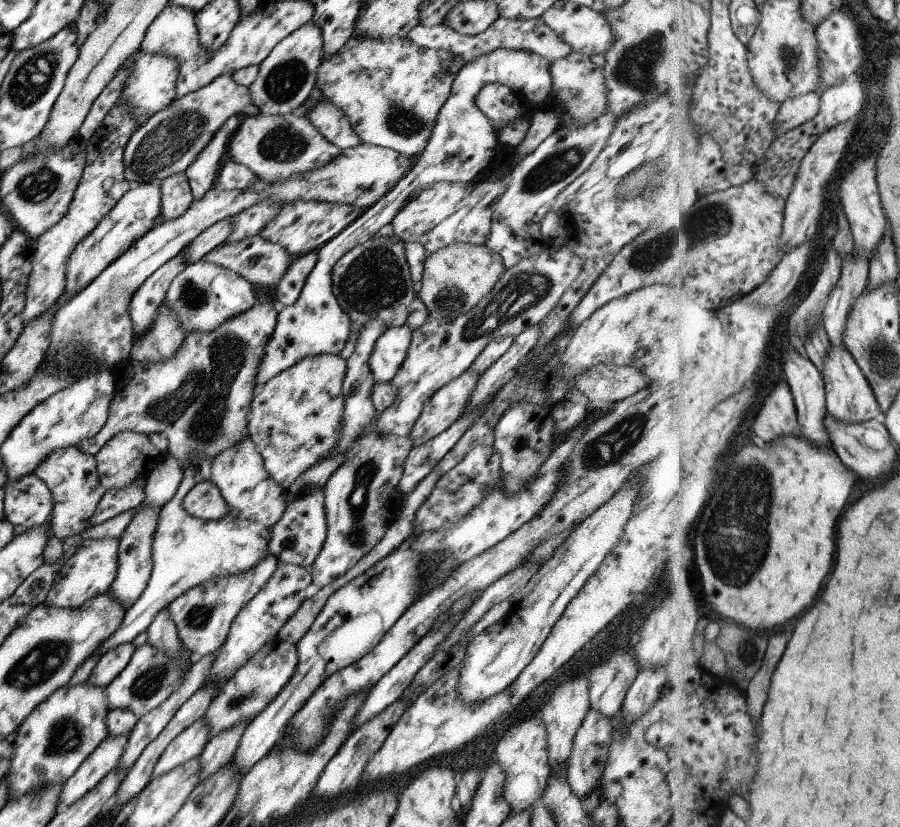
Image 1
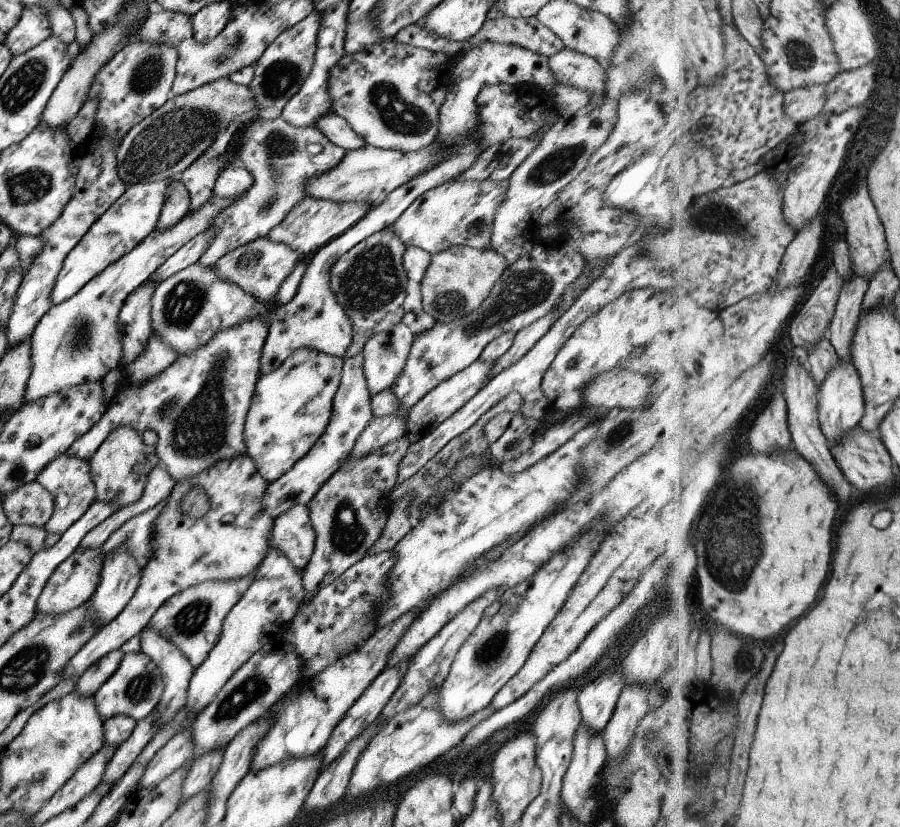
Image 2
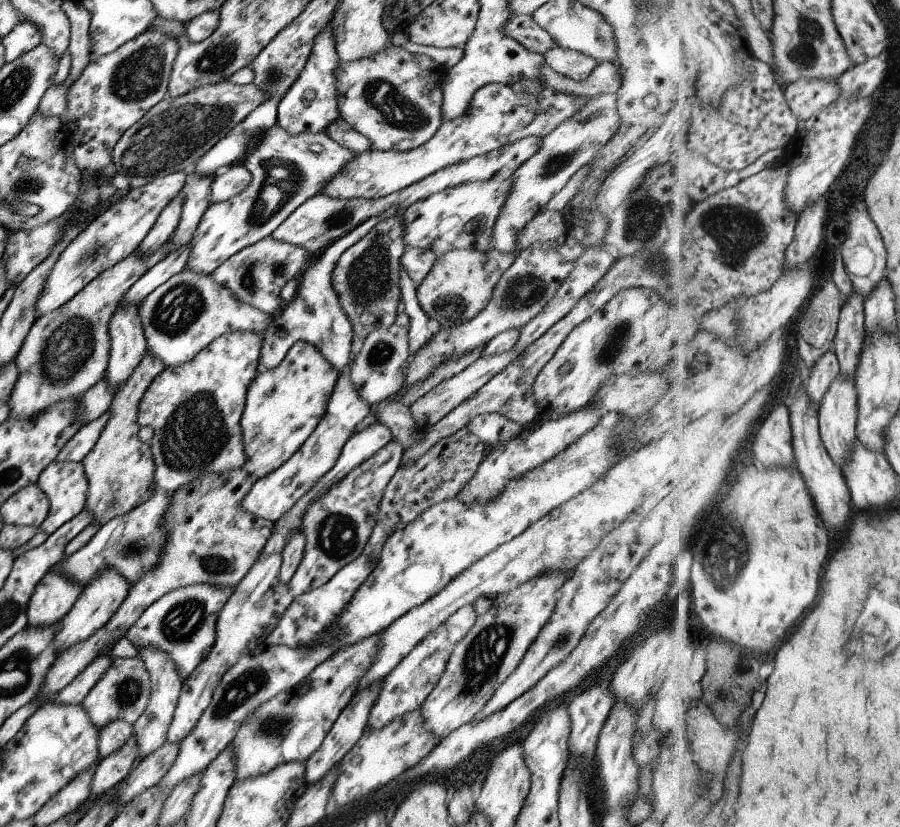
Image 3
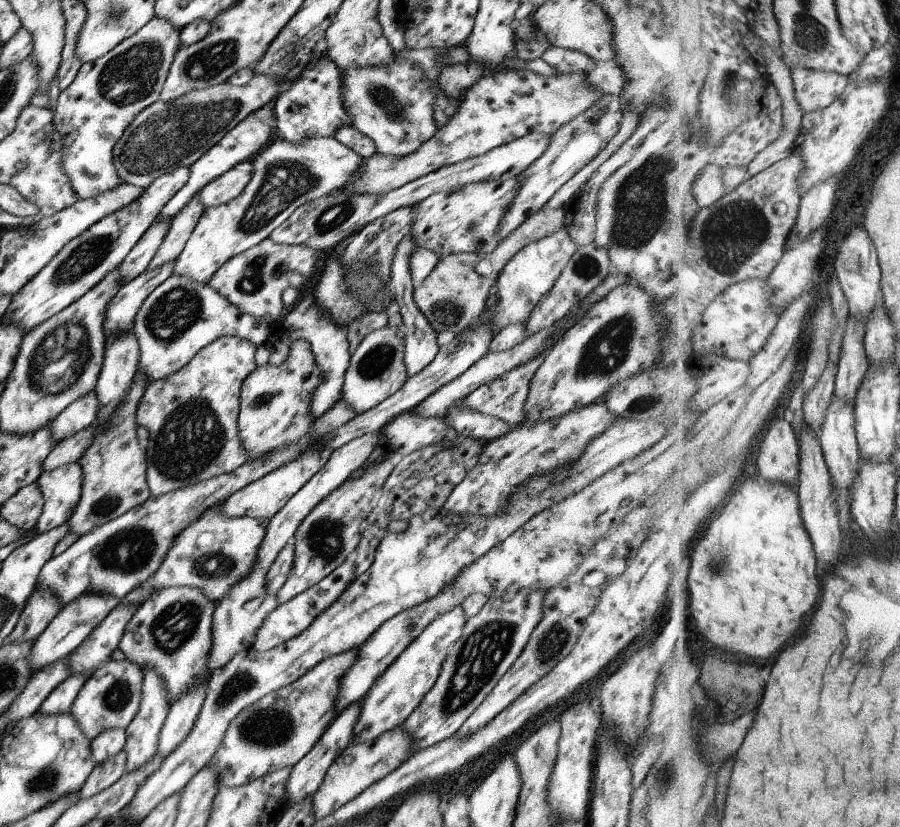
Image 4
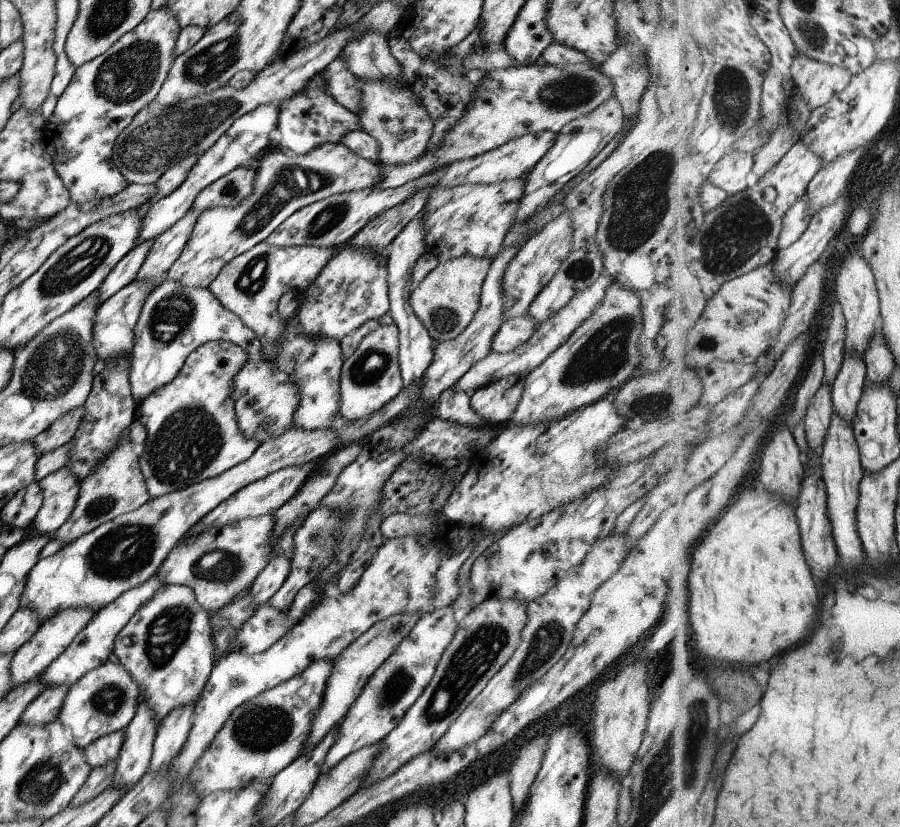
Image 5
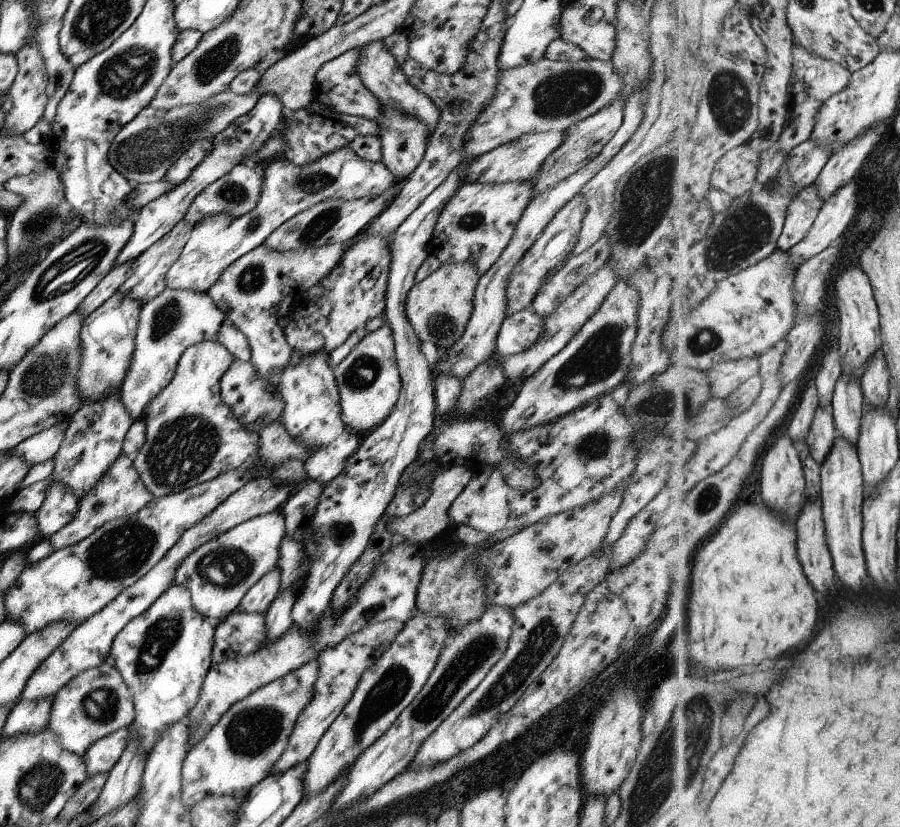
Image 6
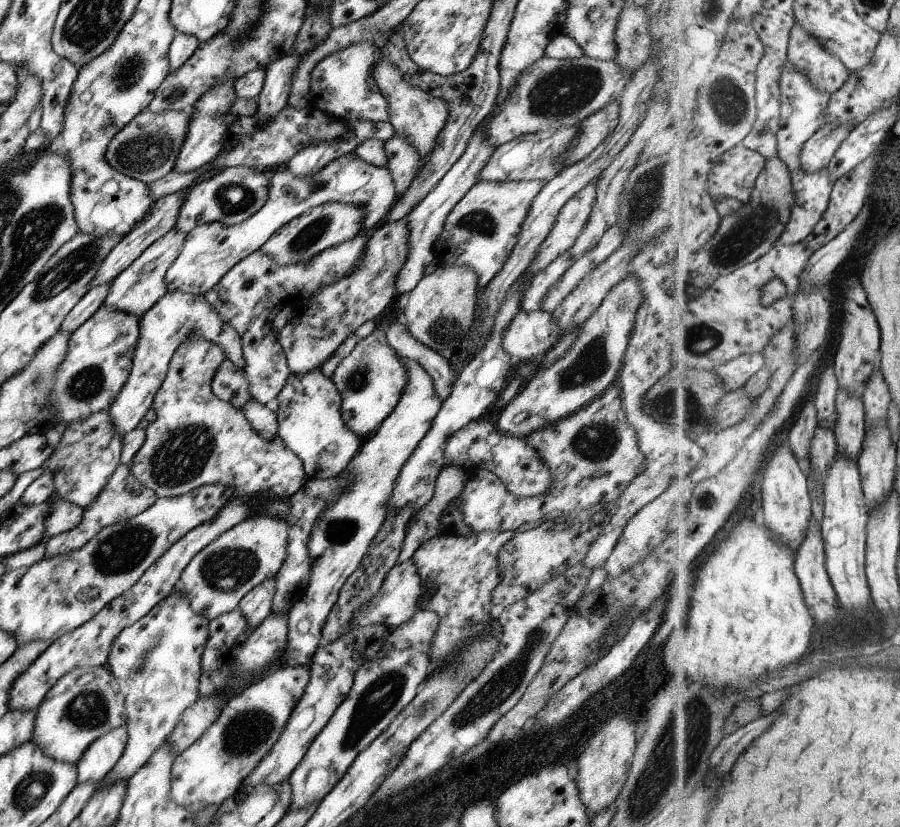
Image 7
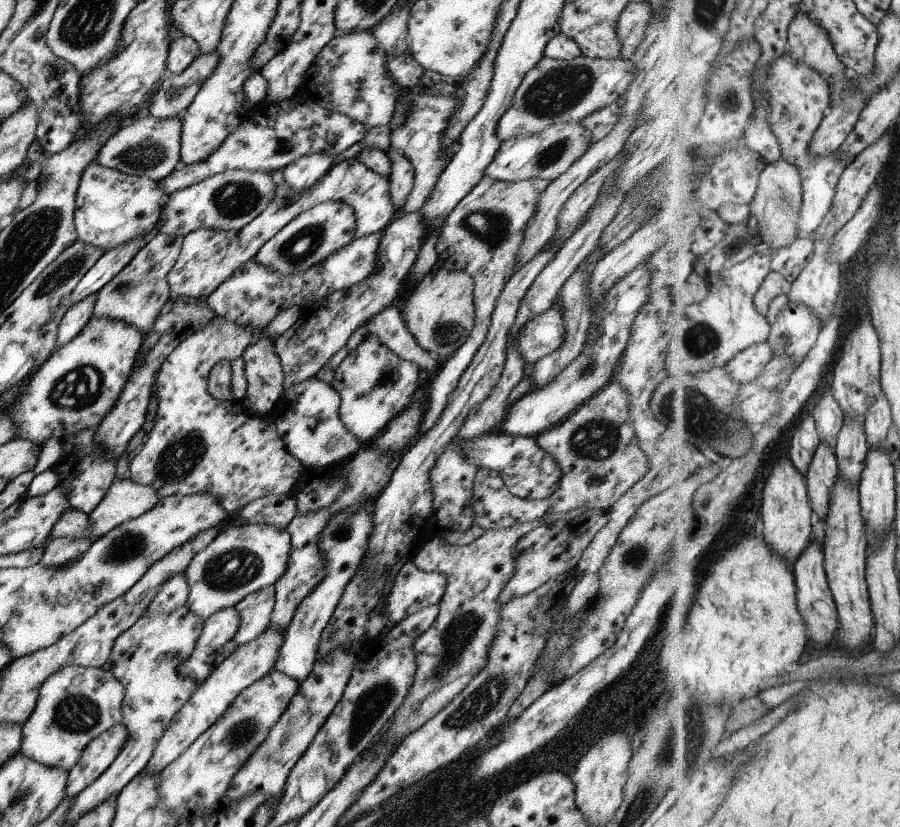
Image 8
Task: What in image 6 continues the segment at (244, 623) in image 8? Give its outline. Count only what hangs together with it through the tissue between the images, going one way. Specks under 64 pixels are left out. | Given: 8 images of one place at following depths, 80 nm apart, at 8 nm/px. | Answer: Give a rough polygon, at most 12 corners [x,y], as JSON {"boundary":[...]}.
{"boundary":[[275,566],[244,592],[245,613],[265,613],[280,587]]}

